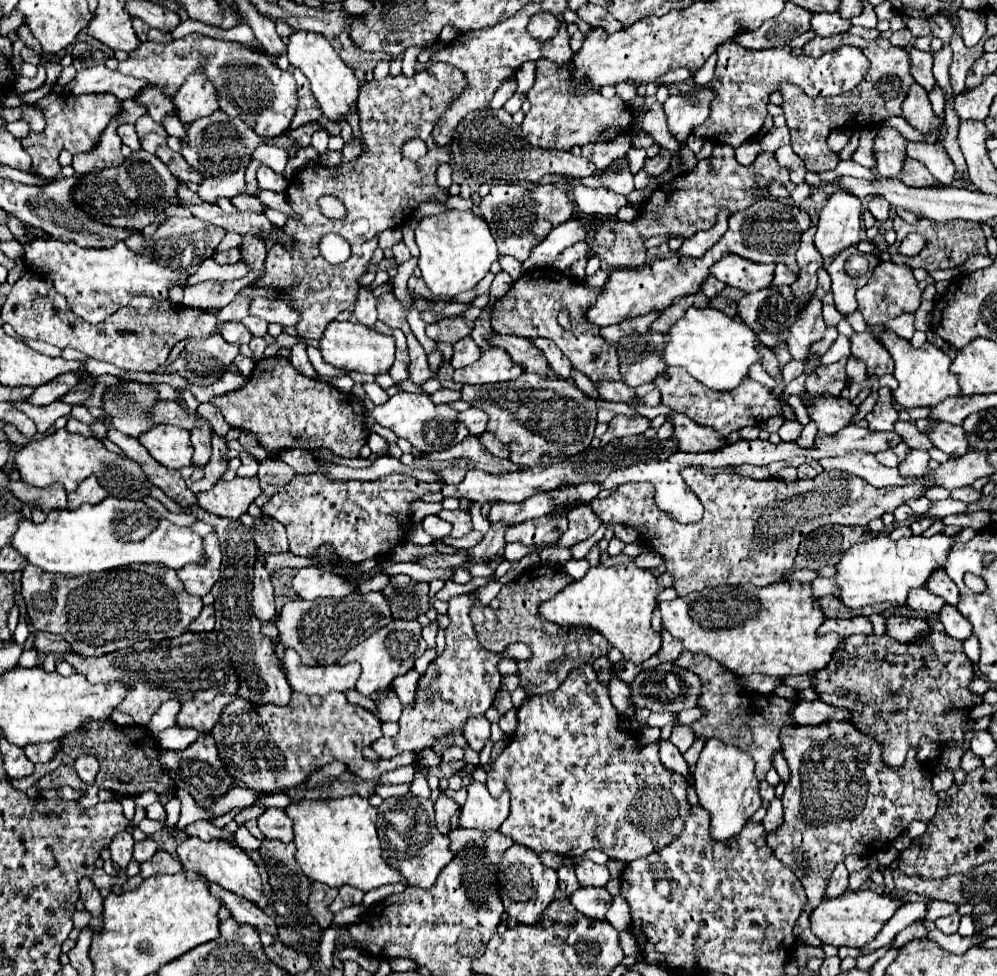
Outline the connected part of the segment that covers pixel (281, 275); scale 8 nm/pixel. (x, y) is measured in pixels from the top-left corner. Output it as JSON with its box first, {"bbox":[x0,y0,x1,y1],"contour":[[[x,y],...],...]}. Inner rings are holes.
{"bbox":[256,62,468,340],"contour":[[[444,62],[442,64],[432,64],[430,68],[426,68],[422,72],[416,72],[412,78],[406,78],[406,76],[400,74],[396,78],[386,76],[380,82],[376,82],[376,80],[366,82],[360,88],[357,101],[364,152],[352,162],[340,162],[338,166],[330,166],[330,168],[320,166],[320,164],[306,166],[306,168],[302,168],[300,176],[292,180],[286,194],[288,194],[288,204],[292,206],[292,210],[296,214],[300,214],[300,220],[288,218],[288,222],[284,224],[282,230],[286,234],[290,234],[290,238],[294,238],[294,246],[286,248],[286,246],[276,244],[268,250],[266,260],[264,260],[264,274],[260,276],[256,288],[274,288],[278,298],[288,302],[300,314],[300,322],[294,326],[300,336],[318,340],[322,336],[322,332],[326,330],[326,324],[332,322],[342,310],[354,310],[356,292],[358,292],[358,278],[364,276],[368,266],[372,264],[374,250],[378,248],[378,234],[382,230],[396,228],[396,226],[404,224],[410,218],[412,210],[420,202],[426,202],[430,198],[436,198],[438,202],[442,202],[446,198],[448,190],[442,190],[442,188],[436,186],[434,174],[436,174],[436,168],[440,164],[450,162],[450,152],[448,152],[446,146],[440,148],[440,146],[434,144],[432,128],[438,122],[438,116],[442,116],[448,110],[448,106],[466,90],[466,86],[468,86],[468,82],[466,82],[464,72],[460,72],[456,66],[444,64]],[[410,138],[422,138],[426,142],[428,154],[424,156],[422,162],[410,162],[410,160],[402,158],[400,148]],[[322,194],[330,194],[346,206],[346,218],[344,220],[332,220],[332,218],[326,218],[322,214],[322,210],[318,206],[318,200],[320,200]],[[326,232],[334,232],[334,234],[348,240],[348,244],[352,246],[352,254],[346,262],[330,264],[320,256],[318,242],[320,242],[320,236],[326,234]]]}

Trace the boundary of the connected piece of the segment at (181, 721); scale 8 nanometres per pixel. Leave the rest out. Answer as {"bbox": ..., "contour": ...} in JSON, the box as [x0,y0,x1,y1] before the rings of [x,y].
{"bbox":[176,696,232,732],"contour":[[[216,696],[212,702],[204,704],[198,700],[182,702],[182,708],[176,716],[178,728],[192,728],[196,732],[210,732],[216,724],[222,708],[232,702],[232,696]]]}

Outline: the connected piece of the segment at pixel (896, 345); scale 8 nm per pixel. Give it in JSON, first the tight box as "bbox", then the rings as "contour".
{"bbox":[870,330,960,408],"contour":[[[884,330],[884,332],[880,332],[880,334],[870,332],[870,334],[874,334],[874,338],[878,338],[878,340],[882,342],[882,346],[884,346],[884,348],[890,352],[890,356],[894,358],[894,364],[896,364],[896,366],[894,366],[894,378],[898,380],[898,388],[892,390],[892,396],[894,396],[894,400],[896,400],[900,406],[904,406],[904,408],[936,406],[936,404],[942,402],[946,396],[956,396],[956,394],[960,394],[960,390],[958,390],[958,376],[948,370],[950,358],[948,358],[940,348],[936,348],[936,346],[930,344],[930,342],[924,342],[920,348],[914,348],[914,346],[910,344],[910,340],[900,338],[900,336],[898,336],[896,332],[892,332],[892,330]]]}

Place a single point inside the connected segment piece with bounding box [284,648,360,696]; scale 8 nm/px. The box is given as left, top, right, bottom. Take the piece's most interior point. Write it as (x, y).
(319, 680)

